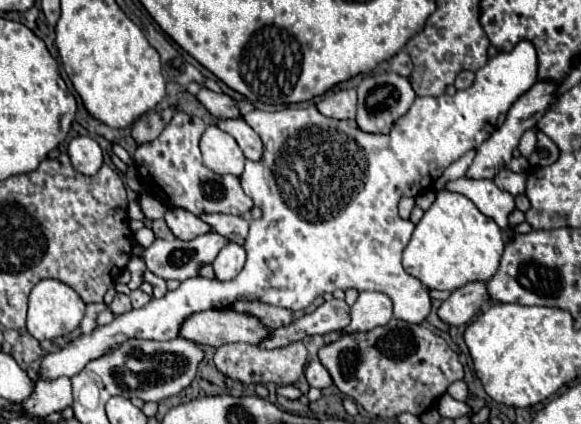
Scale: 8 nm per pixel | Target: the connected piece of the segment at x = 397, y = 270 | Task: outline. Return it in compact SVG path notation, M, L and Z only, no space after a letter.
M524 39L524 41L516 43L512 51L506 51L506 53L502 51L502 53L498 53L496 57L492 57L484 67L478 69L476 79L474 79L474 85L468 87L468 89L464 89L464 91L456 91L454 97L450 97L450 95L440 95L440 97L418 97L418 99L414 101L414 105L410 107L410 111L408 111L404 117L400 117L400 119L396 121L396 125L392 127L392 133L388 133L388 135L364 133L364 131L360 131L360 129L356 127L356 123L352 123L352 121L328 119L328 117L320 115L318 109L316 109L314 105L304 107L304 109L286 107L286 109L282 109L282 111L272 113L272 129L270 129L270 125L268 125L268 131L266 131L266 113L264 113L264 111L252 111L252 113L244 115L244 121L260 135L260 139L262 139L262 143L264 143L264 159L258 161L258 163L246 161L246 169L244 169L244 173L242 173L242 177L240 177L240 183L242 183L244 193L254 201L254 205L262 209L262 217L250 222L246 243L244 243L244 249L246 249L246 255L248 255L248 257L246 257L246 265L244 265L244 269L238 273L238 277L232 279L232 281L216 281L216 279L204 279L204 277L186 279L184 283L180 283L180 287L178 287L176 291L170 291L166 297L162 297L162 299L150 299L150 303L146 303L144 307L132 309L132 311L128 311L128 313L124 313L124 315L114 317L114 321L112 321L110 325L96 327L92 335L80 335L78 339L74 339L72 343L68 343L64 349L60 349L60 351L56 351L56 353L48 353L48 355L42 359L42 369L40 369L40 375L38 375L38 377L42 377L42 379L56 379L56 377L60 377L60 375L72 377L72 375L76 375L78 371L82 371L84 365L86 365L90 359L102 357L104 353L116 349L122 341L132 339L132 337L138 337L138 339L158 339L158 341L174 339L174 337L178 335L178 329L180 329L182 321L184 321L186 317L190 317L192 313L206 311L206 309L220 309L220 305L230 305L230 303L234 303L234 301L238 301L238 299L262 301L262 303L270 303L270 305L278 305L278 307L286 307L286 309L306 309L306 307L308 307L318 295L322 295L324 291L330 291L330 293L332 293L332 291L336 291L336 289L344 289L344 291L346 291L346 289L354 287L354 289L358 289L358 291L380 291L380 293L386 293L386 295L392 299L392 303L394 303L394 317L396 317L396 319L406 321L406 323L416 323L416 325L422 323L422 321L428 317L432 305L430 305L430 295L428 295L426 287L424 287L418 279L410 277L410 275L404 271L404 267L402 267L402 251L406 249L406 243L410 241L410 235L412 235L412 231L414 231L414 225L412 225L412 221L406 221L406 219L402 219L402 217L398 215L398 201L400 201L400 197L404 197L404 195L416 197L416 195L418 195L420 191L424 191L428 185L432 187L434 181L442 175L442 171L444 171L450 163L458 161L468 149L478 149L478 147L492 135L492 131L496 129L496 119L498 119L498 115L500 115L500 113L506 113L506 111L510 109L510 105L512 105L522 93L526 93L526 91L536 83L536 79L538 79L538 53L536 53L536 49L534 49L534 43L528 41L528 39Z

